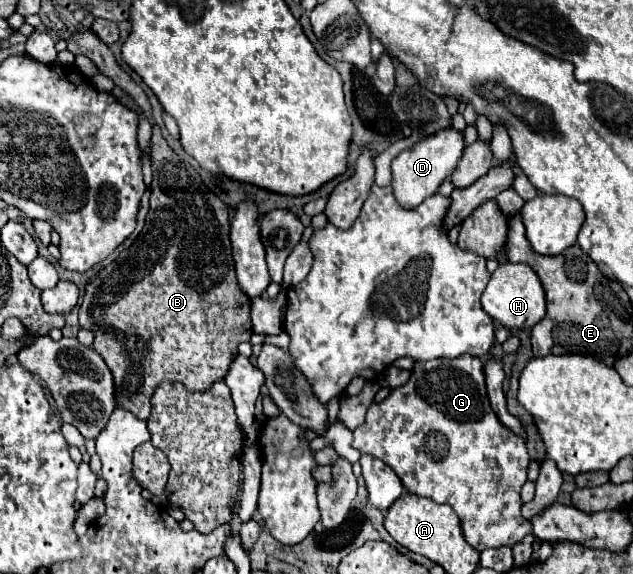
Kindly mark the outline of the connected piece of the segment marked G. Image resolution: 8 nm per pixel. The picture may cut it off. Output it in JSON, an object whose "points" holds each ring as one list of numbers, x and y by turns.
{"points":[[478,357,418,361,410,379,392,389,382,403,372,403,364,425,354,431,354,449,384,461,396,471,408,493,428,497,434,503,448,503,460,517,462,533,476,551,490,547,512,547,532,533,528,519,520,515,520,487,526,483,528,451,524,439,506,429,494,415,484,381,484,363]]}

